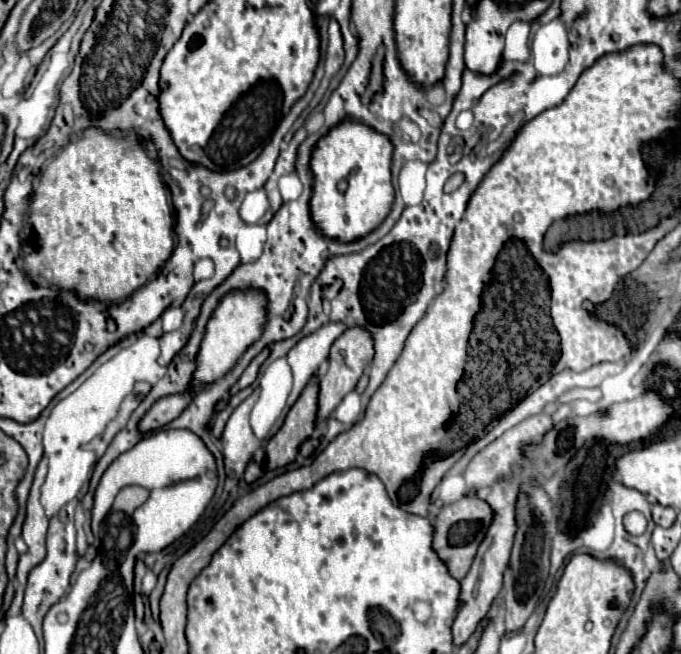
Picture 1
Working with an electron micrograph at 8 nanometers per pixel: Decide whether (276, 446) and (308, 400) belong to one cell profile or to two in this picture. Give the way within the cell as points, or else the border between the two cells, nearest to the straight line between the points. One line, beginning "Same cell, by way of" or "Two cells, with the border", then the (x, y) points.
Same cell, by way of (300, 427)

